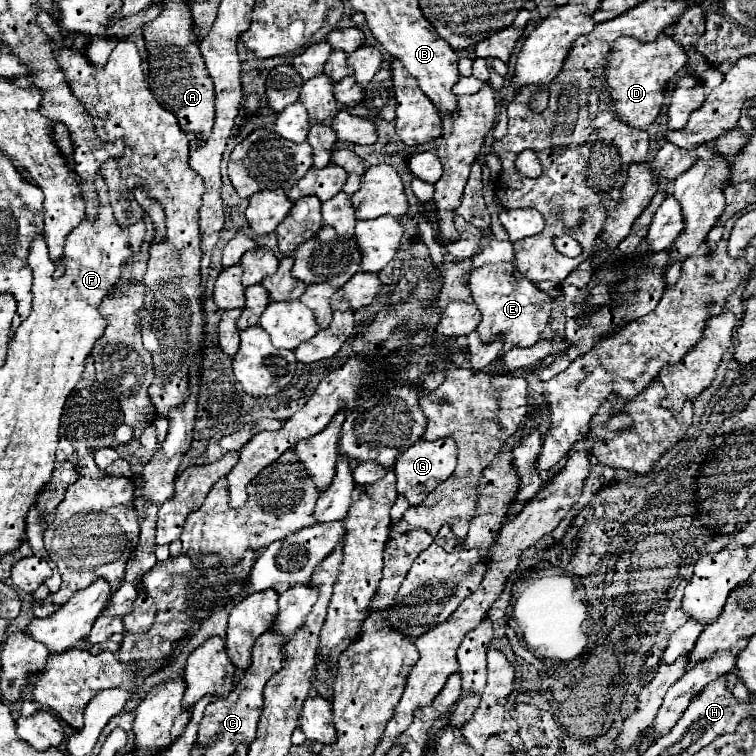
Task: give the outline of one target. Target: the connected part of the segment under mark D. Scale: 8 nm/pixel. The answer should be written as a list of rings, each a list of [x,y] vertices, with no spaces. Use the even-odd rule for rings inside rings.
[[[660,34],[654,42],[638,42],[636,38],[620,38],[614,46],[614,56],[608,60],[610,68],[606,70],[608,98],[614,100],[614,110],[622,122],[646,130],[660,108],[664,106],[664,88],[666,82],[676,76],[676,72],[686,64],[688,56],[684,48],[672,40],[668,34]]]

